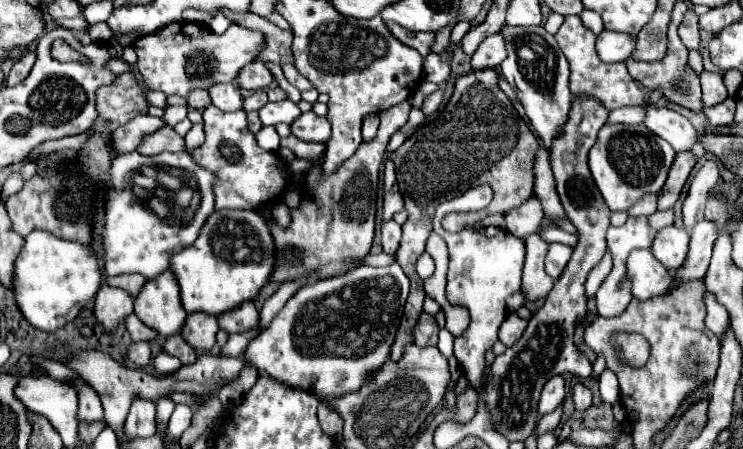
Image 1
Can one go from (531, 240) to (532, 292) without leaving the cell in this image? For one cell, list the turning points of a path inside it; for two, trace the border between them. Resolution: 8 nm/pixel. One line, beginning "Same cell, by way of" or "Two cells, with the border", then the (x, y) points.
Same cell, by way of (531, 266)

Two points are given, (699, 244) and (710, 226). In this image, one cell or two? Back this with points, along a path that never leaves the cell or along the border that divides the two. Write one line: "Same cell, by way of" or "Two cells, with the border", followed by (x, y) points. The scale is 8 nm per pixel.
Same cell, by way of (699, 240)

